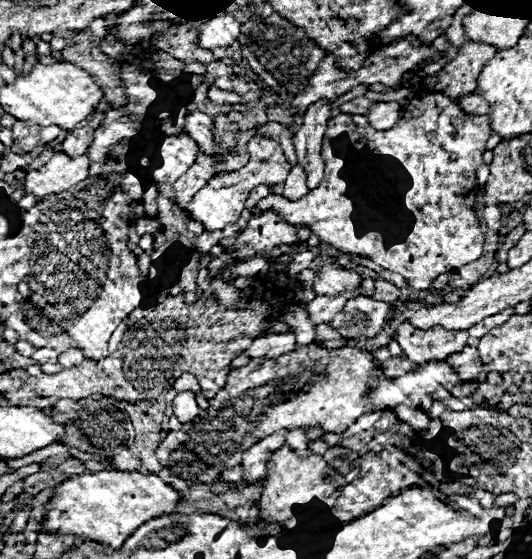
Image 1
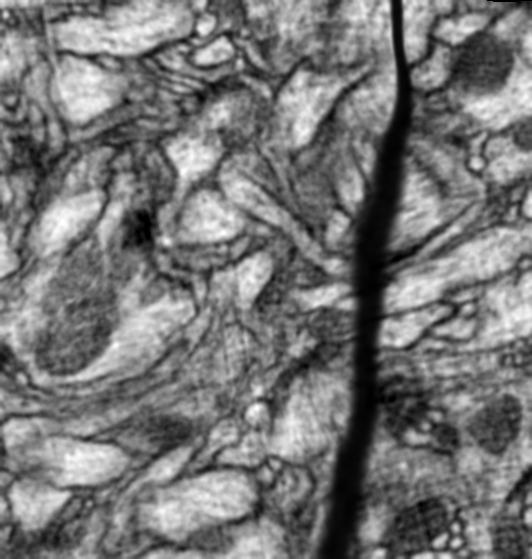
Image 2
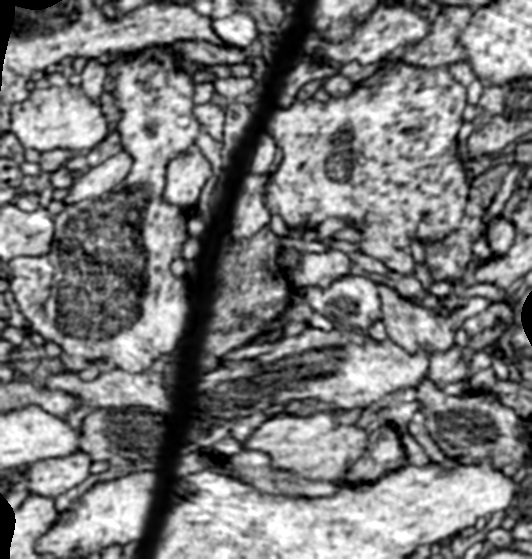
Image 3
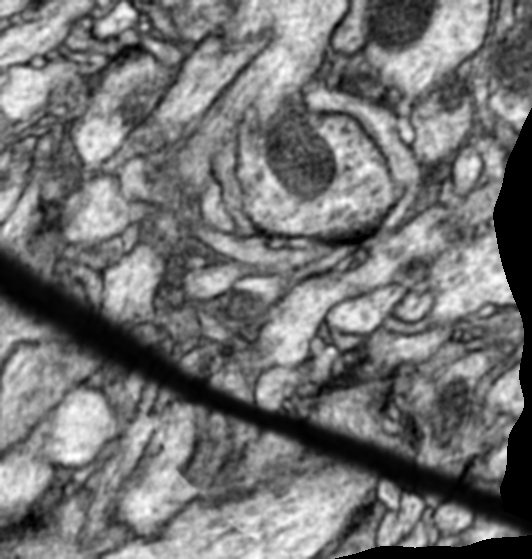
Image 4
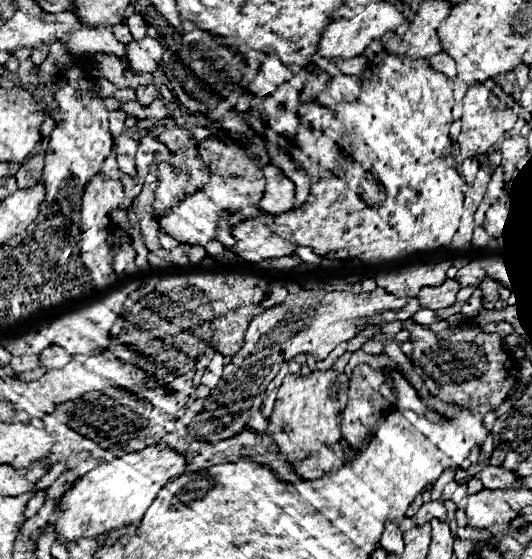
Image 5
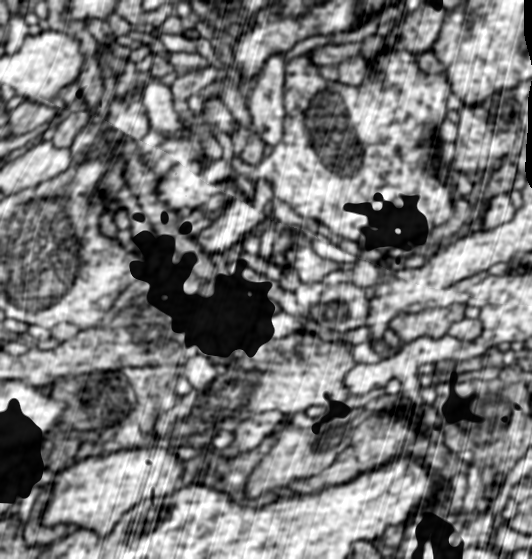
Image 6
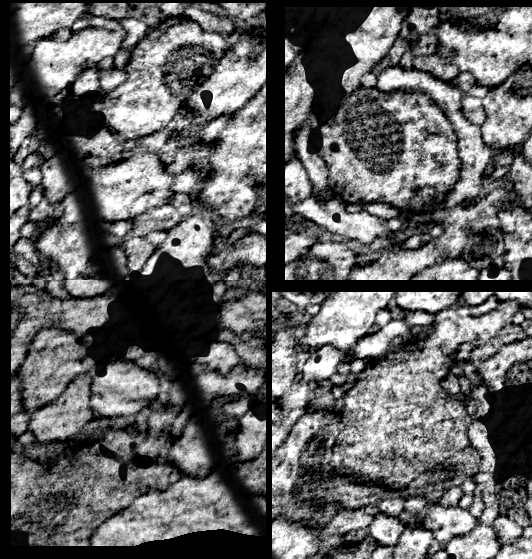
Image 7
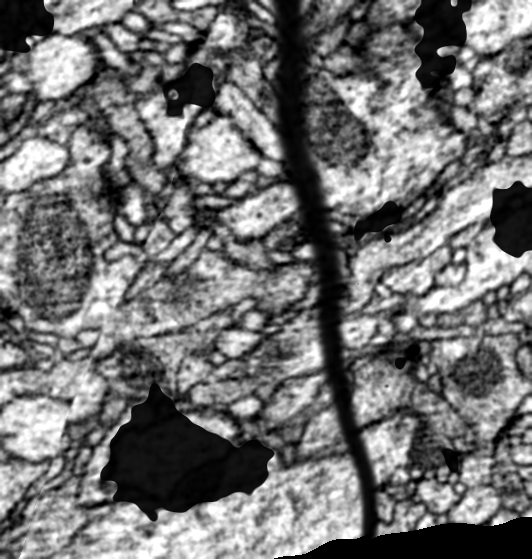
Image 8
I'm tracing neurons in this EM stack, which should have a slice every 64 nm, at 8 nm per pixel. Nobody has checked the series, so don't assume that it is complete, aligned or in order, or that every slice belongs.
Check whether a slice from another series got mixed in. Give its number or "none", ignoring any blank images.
none

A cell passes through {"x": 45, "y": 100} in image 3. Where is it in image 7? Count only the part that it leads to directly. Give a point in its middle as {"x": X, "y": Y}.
{"x": 56, "y": 64}

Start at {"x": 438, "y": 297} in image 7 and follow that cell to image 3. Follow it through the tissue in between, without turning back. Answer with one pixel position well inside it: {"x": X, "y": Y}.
{"x": 404, "y": 323}

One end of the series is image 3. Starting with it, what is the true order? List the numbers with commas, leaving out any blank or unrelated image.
3, 5, 1, 6, 8, 2, 4, 7

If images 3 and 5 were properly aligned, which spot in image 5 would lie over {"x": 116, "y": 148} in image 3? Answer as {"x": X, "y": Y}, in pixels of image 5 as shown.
{"x": 40, "y": 165}

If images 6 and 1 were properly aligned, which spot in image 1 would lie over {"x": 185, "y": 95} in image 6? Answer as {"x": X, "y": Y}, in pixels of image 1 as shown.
{"x": 237, "y": 135}

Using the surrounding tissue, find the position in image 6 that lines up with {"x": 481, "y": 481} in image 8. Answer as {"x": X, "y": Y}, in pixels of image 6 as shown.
{"x": 473, "y": 548}

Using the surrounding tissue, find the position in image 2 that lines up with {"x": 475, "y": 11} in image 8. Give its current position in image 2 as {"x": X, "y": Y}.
{"x": 484, "y": 92}

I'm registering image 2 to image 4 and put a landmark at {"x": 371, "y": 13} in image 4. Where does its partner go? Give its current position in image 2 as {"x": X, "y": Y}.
{"x": 450, "y": 62}

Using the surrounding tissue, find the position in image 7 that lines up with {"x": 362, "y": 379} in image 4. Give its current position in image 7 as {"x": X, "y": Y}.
{"x": 423, "y": 354}

